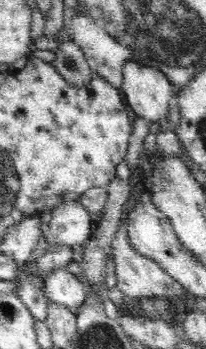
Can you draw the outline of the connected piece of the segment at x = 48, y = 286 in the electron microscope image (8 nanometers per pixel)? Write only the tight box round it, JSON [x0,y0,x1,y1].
[42,268,86,315]

